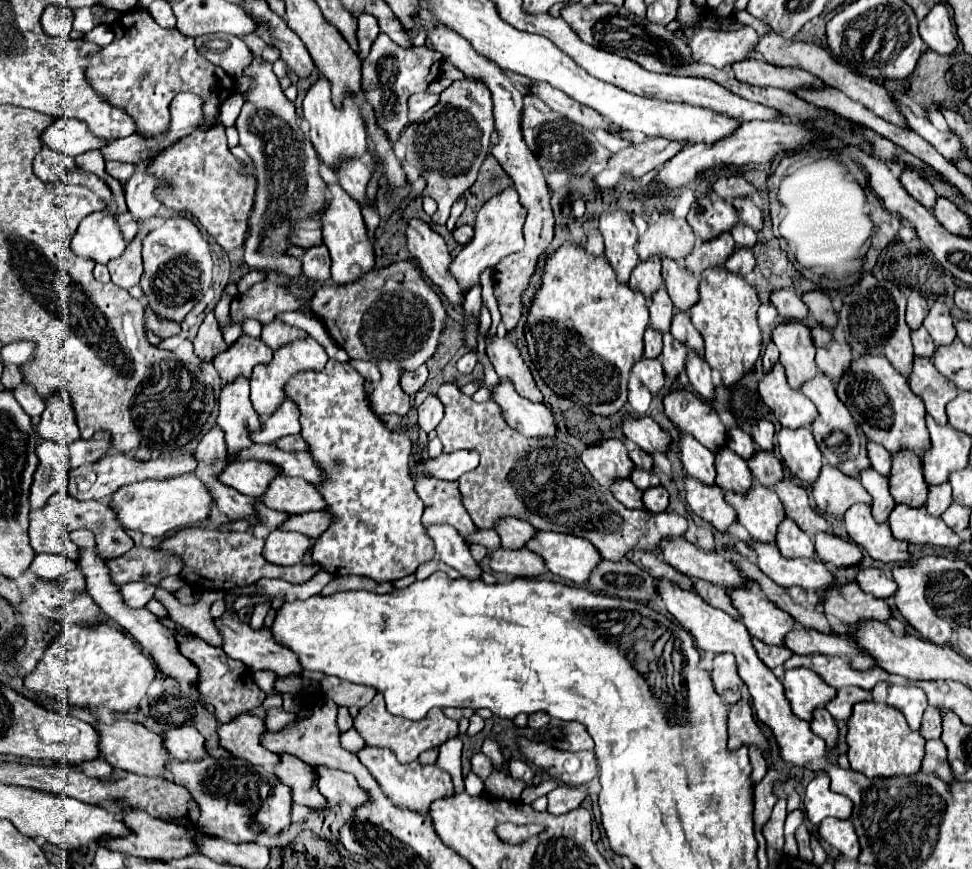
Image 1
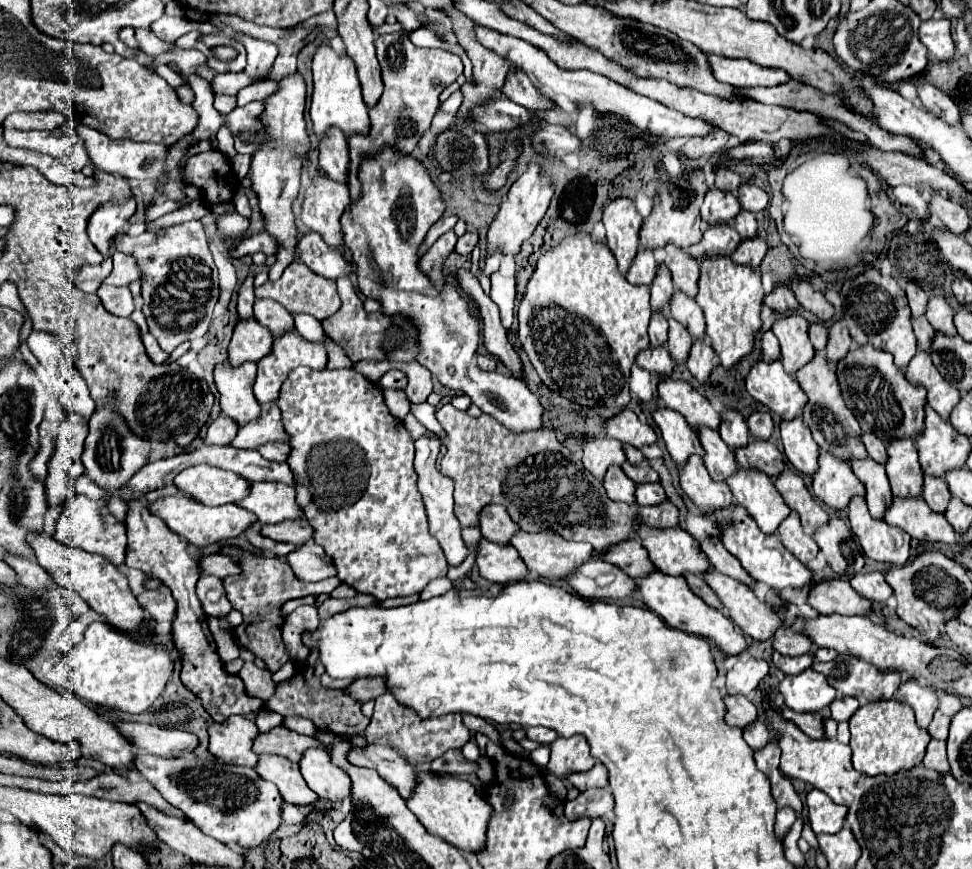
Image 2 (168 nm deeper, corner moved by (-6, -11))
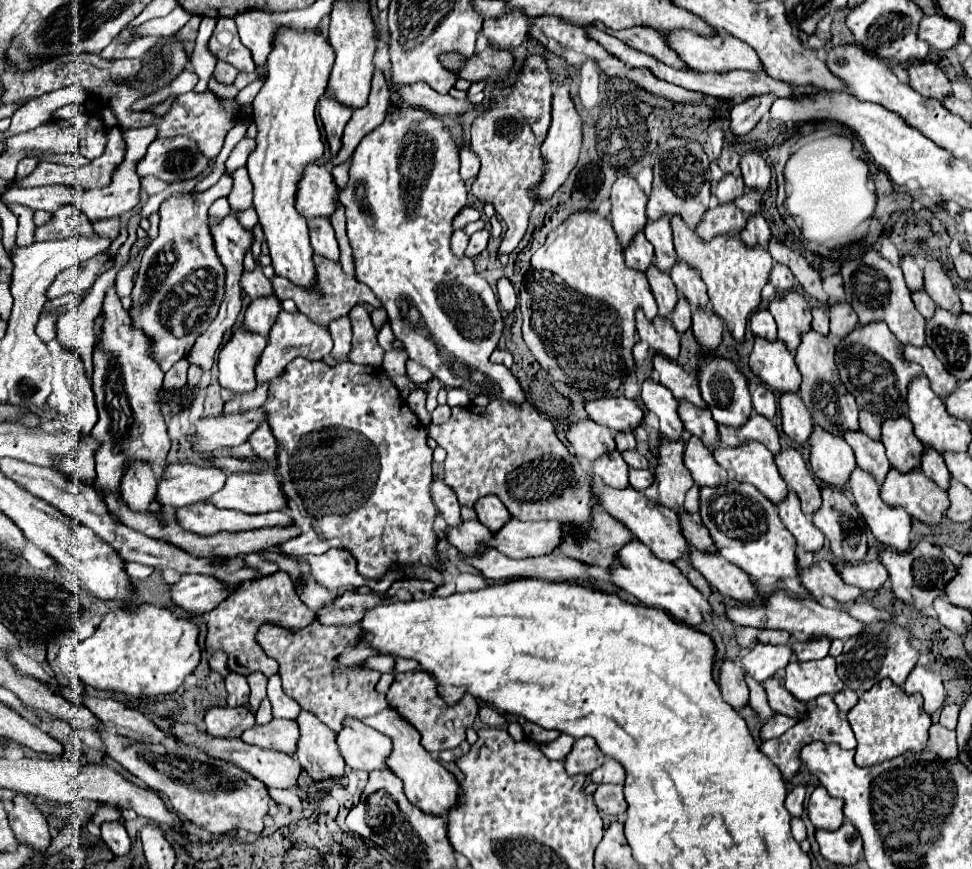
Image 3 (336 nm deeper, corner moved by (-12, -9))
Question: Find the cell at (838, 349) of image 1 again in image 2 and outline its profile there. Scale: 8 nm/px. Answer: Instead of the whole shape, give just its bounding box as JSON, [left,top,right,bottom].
[826,321,852,363]

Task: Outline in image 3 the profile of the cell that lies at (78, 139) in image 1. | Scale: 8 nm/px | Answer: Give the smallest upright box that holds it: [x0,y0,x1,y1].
[138,137,210,183]

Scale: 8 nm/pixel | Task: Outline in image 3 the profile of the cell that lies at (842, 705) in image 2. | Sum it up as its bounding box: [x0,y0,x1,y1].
[834,689,858,713]

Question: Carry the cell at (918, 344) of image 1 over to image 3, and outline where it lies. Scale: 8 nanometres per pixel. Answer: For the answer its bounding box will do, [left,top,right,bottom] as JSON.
[912,289,934,319]

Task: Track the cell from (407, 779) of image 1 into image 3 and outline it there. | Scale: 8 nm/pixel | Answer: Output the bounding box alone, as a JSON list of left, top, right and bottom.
[336,717,392,771]

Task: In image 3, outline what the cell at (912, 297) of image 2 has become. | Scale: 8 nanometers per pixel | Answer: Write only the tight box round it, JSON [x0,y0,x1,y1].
[900,255,924,289]

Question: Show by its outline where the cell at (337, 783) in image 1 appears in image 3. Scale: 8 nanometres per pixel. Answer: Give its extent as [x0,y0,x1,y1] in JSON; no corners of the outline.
[296,711,344,781]

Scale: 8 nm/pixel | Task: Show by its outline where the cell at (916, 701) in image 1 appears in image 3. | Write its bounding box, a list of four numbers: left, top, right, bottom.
[904,665,944,713]

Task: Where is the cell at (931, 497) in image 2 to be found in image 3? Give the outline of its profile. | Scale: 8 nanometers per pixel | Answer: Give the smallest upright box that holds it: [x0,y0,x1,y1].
[922,447,950,491]

